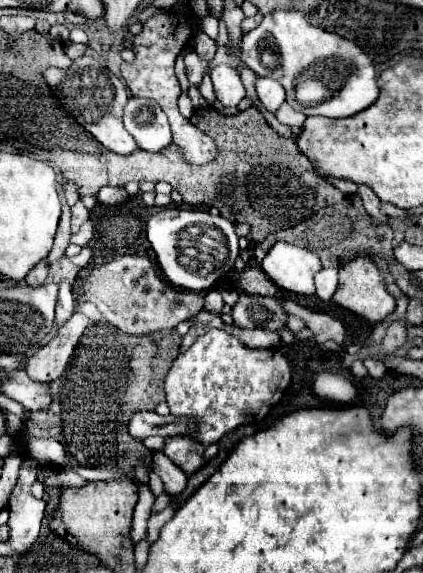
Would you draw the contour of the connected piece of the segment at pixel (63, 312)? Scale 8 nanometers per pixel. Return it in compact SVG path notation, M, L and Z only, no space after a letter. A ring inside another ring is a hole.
M68 280L60 282L58 292L58 304L56 304L56 324L62 326L74 312L74 298L72 298L72 286Z

